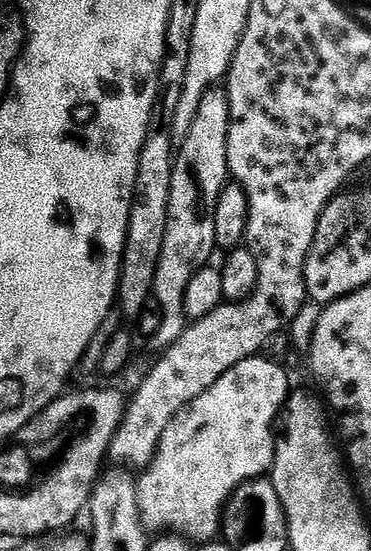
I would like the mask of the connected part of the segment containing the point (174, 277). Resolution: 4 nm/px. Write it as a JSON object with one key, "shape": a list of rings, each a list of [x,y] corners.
{"shape":[[[214,87],[203,97],[203,103],[199,103],[191,131],[187,131],[187,139],[179,143],[173,159],[166,234],[163,235],[162,254],[159,255],[152,289],[162,319],[162,326],[151,340],[151,345],[157,351],[164,351],[174,345],[185,329],[187,283],[191,283],[193,276],[212,262],[209,260],[217,249],[215,207],[221,190],[230,180],[227,163],[228,130],[229,94],[224,88]]]}

